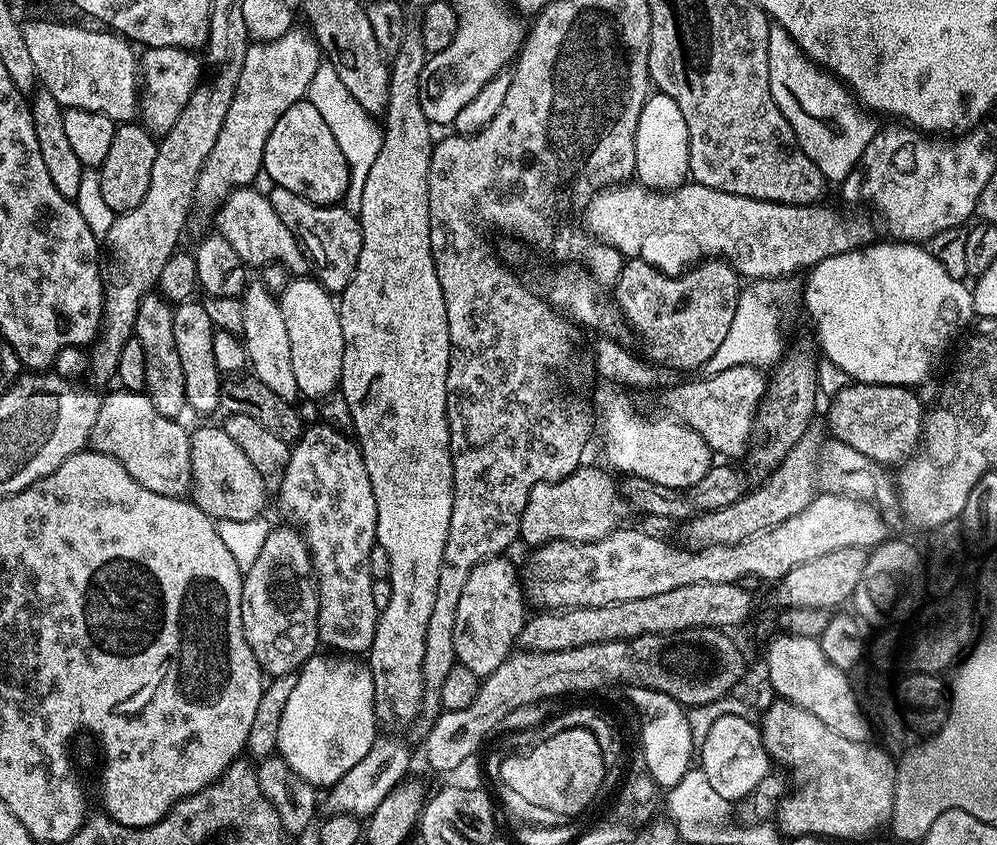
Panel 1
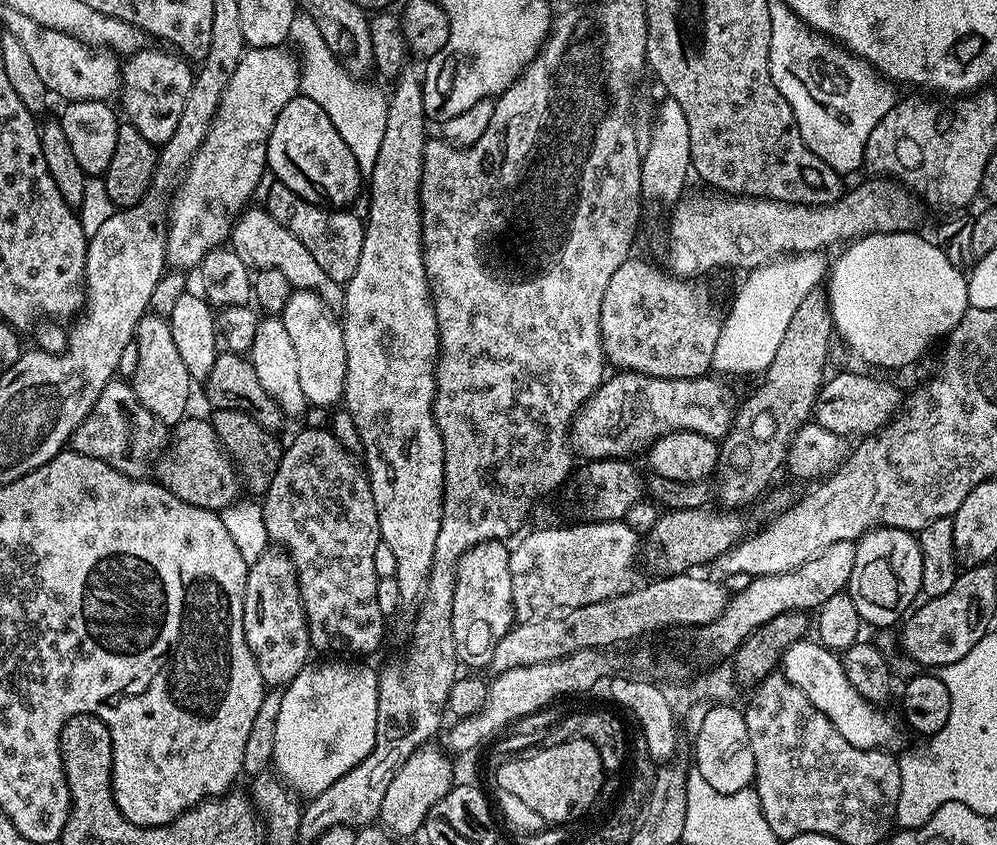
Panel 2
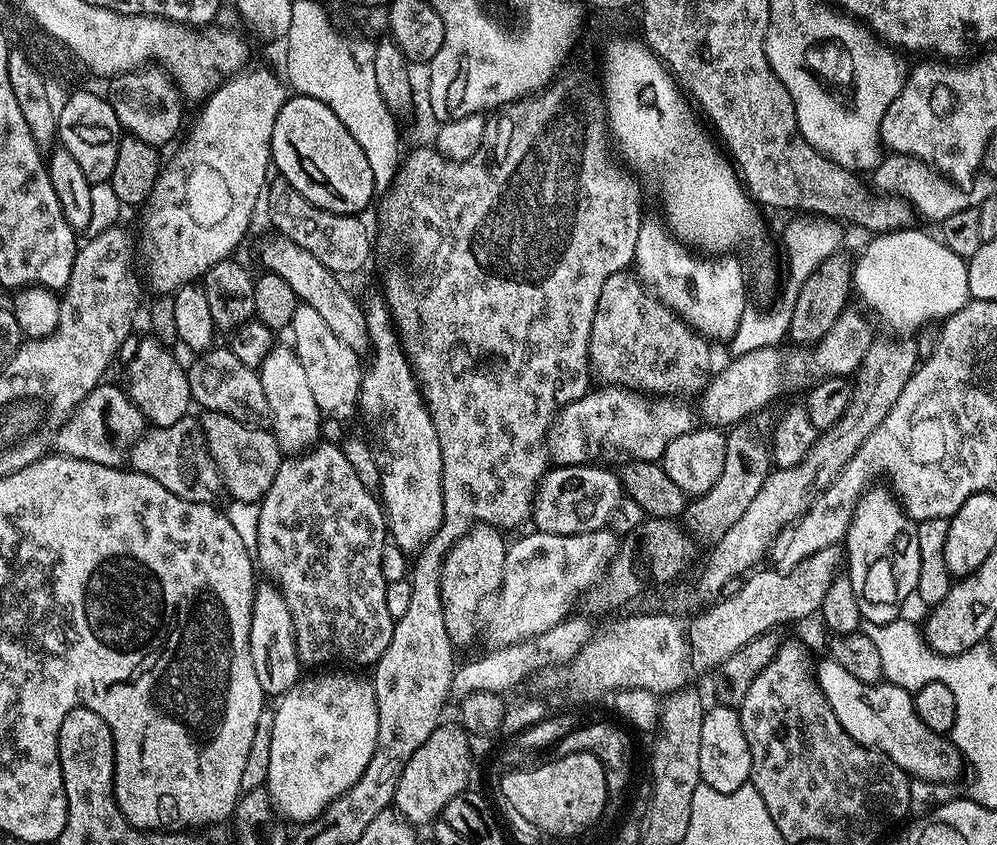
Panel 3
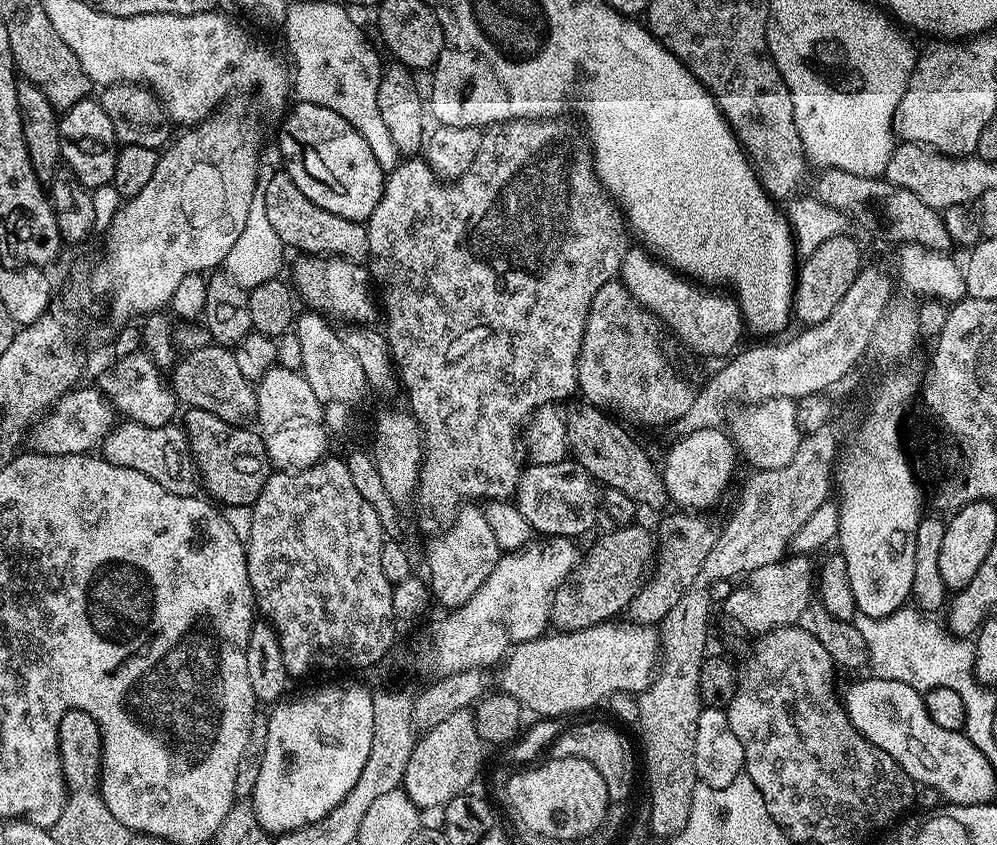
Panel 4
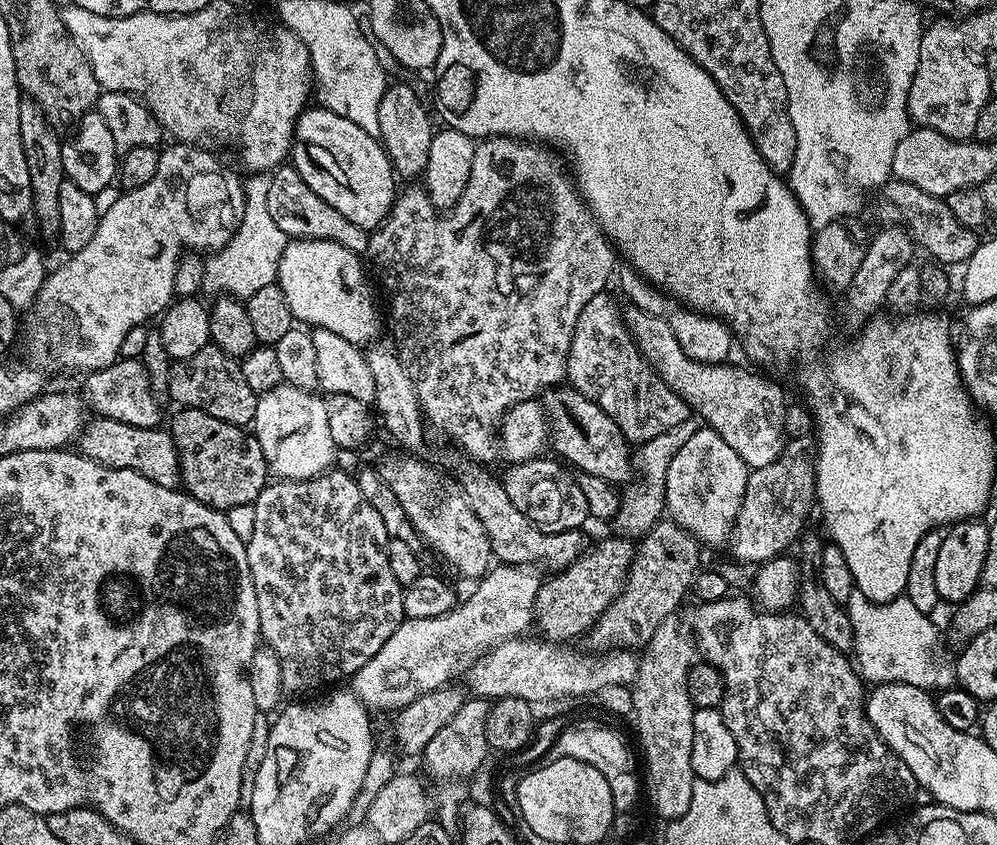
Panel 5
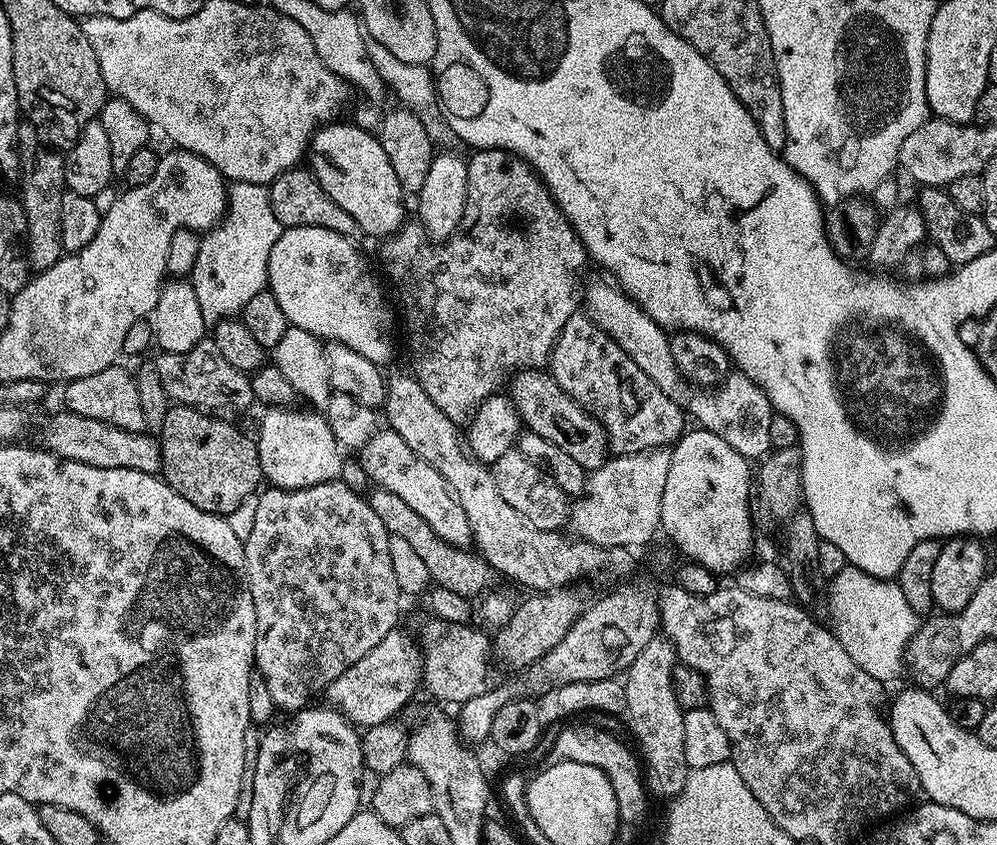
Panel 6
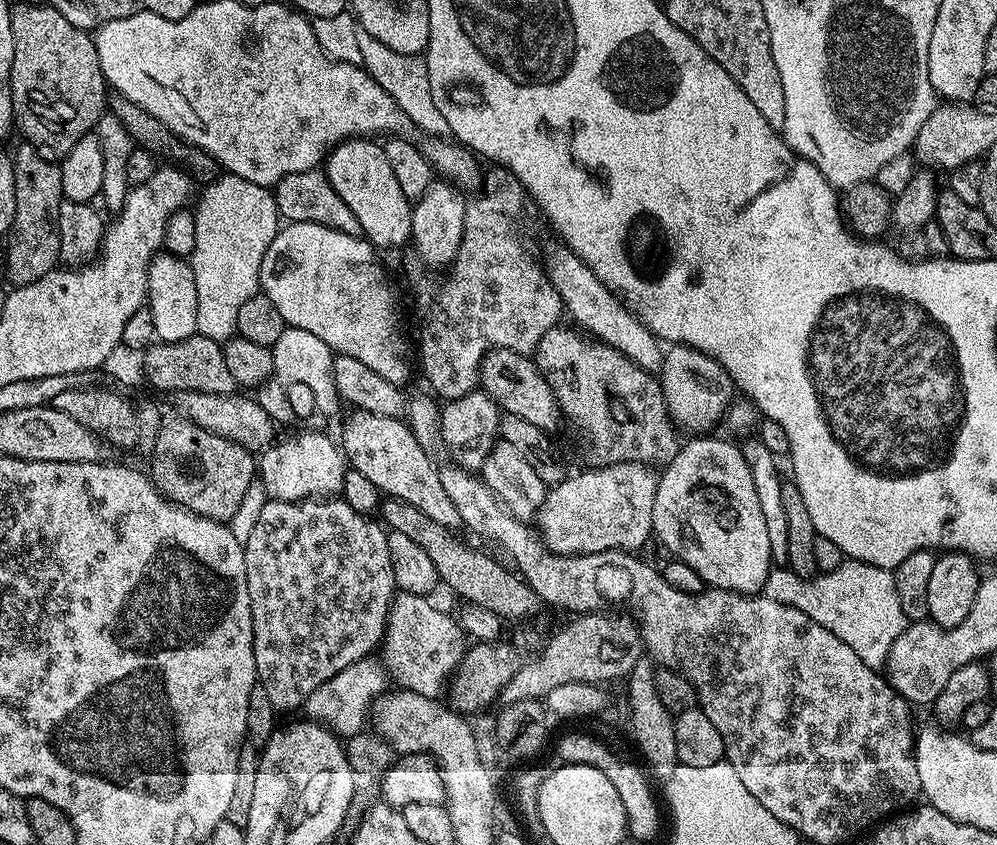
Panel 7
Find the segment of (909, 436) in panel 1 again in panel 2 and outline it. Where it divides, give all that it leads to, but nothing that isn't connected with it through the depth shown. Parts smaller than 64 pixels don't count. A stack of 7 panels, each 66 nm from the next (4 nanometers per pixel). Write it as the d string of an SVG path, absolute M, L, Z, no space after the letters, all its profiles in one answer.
M840 372L821 385L813 408L813 421L841 438L871 438L901 411L902 396L888 380L863 376L860 372Z

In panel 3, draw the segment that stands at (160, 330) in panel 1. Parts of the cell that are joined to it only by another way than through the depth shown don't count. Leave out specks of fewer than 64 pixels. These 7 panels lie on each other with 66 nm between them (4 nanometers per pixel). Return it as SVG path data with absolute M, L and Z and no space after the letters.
M142 342L134 354L134 358L126 365L128 397L138 406L149 425L165 428L174 426L184 416L189 415L194 401L188 385L188 374L185 365L176 361L175 351L171 347L164 347L159 342Z

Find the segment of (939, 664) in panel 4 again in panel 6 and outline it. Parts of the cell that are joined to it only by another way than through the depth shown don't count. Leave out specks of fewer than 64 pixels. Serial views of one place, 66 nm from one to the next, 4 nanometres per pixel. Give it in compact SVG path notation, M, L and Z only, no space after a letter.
M846 566L831 579L828 604L836 636L846 646L846 654L870 674L870 678L889 682L905 671L904 654L921 626L921 617L910 610L902 590L892 580L879 580L857 568Z

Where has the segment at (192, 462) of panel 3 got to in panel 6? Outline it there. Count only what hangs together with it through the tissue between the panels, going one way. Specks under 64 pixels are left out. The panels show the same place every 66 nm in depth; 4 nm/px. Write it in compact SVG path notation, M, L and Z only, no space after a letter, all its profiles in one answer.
M61 410L44 428L43 447L55 456L61 456L74 462L86 462L86 466L99 468L129 468L153 474L161 471L160 441L147 431L127 432L118 426L110 426L106 422L98 422L94 418L86 418L82 414L74 414Z

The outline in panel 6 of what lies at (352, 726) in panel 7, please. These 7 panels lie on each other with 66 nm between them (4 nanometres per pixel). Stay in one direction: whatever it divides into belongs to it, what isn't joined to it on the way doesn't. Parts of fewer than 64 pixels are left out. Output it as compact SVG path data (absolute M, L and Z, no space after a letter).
M403 630L386 634L370 654L358 658L350 670L338 674L326 690L327 703L340 712L348 723L363 730L389 723L408 704L422 684L422 652Z

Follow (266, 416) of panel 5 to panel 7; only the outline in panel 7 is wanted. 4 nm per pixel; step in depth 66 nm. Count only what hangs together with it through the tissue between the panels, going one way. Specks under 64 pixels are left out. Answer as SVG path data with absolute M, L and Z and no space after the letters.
M296 432L285 440L277 439L268 445L258 456L258 480L264 491L273 500L311 500L313 498L332 498L343 490L343 476L346 461L343 451L328 436L320 432Z

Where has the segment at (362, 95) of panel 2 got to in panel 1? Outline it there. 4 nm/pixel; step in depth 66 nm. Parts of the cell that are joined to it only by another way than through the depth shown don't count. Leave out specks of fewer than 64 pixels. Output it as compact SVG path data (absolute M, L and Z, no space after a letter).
M327 62L321 63L319 70L315 72L306 98L330 127L330 132L336 138L343 157L348 162L348 190L344 199L344 207L352 215L357 215L362 206L362 189L366 184L366 177L370 174L370 169L374 166L374 161L378 156L378 150L383 144L383 129L371 113L359 106L346 86L342 85L337 72Z

